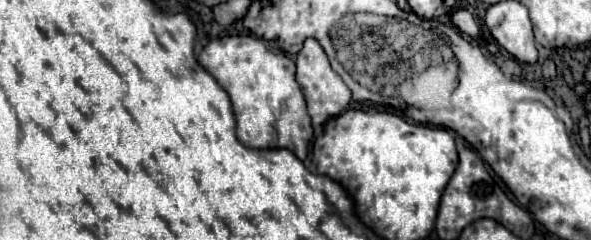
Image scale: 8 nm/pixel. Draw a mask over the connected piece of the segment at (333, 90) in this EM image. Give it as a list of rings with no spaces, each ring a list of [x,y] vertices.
[[[307,39],[303,49],[297,55],[297,83],[305,95],[307,101],[307,111],[309,117],[313,121],[313,125],[323,125],[329,117],[339,115],[341,111],[345,111],[345,107],[351,101],[351,91],[349,87],[343,83],[343,79],[331,69],[329,59],[325,55],[325,51],[321,49],[321,45],[315,39]]]

